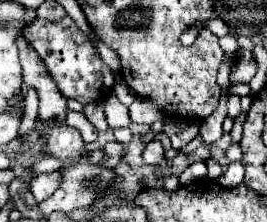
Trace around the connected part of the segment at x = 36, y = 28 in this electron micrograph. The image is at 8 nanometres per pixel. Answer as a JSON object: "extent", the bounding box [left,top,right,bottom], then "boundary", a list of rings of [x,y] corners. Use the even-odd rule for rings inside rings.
{"extent":[23,16,113,104],"boundary":[[[65,16],[59,22],[51,22],[45,18],[35,18],[31,24],[23,28],[23,36],[35,48],[39,58],[45,62],[51,78],[55,80],[57,88],[65,98],[79,100],[81,104],[103,102],[113,92],[113,74],[109,66],[99,58],[97,50],[89,42],[89,38],[75,26],[75,22]]]}

